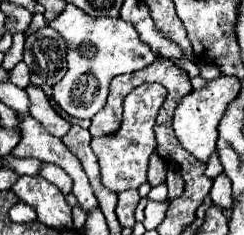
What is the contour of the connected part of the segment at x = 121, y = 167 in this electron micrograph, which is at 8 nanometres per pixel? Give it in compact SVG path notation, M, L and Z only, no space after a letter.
M160 83L136 87L124 101L124 119L122 119L120 129L114 135L92 139L92 151L98 157L100 179L106 189L120 193L126 189L138 189L146 181L150 155L156 151L154 125L166 97L168 97L168 91Z

